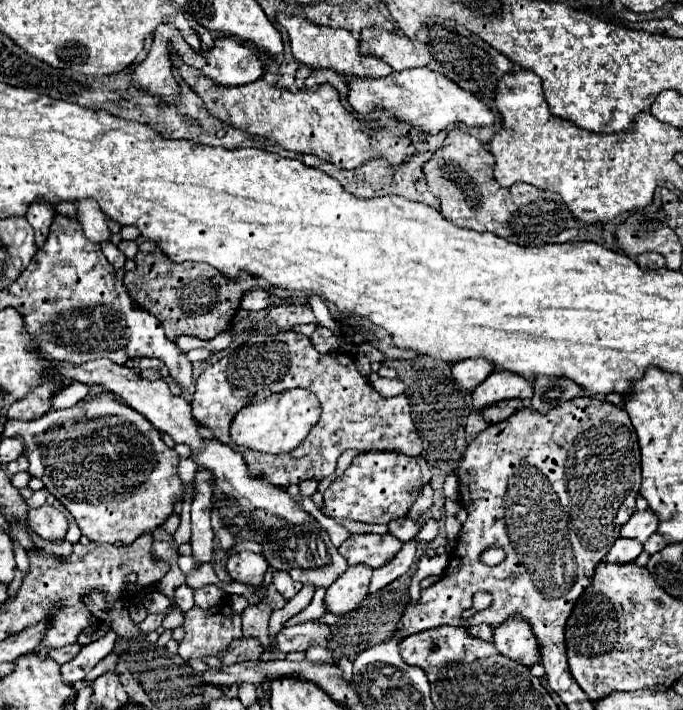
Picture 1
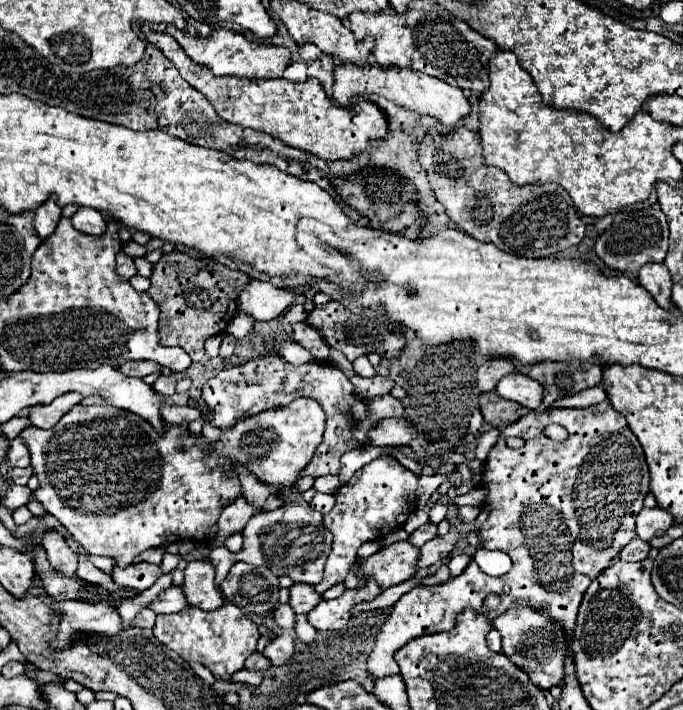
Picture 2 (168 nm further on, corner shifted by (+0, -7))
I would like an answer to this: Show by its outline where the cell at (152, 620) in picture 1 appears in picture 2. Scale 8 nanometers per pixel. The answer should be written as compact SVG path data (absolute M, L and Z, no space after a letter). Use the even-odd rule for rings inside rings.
M223 603L215 611L185 607L179 613L157 615L153 633L163 645L181 655L181 659L185 659L187 663L201 663L221 679L229 679L235 671L243 669L245 659L255 651L259 639L257 625L233 603Z

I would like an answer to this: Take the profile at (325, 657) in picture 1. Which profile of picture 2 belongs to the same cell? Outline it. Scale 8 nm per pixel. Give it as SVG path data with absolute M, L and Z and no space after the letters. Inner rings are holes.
M297 615L297 625L295 625L295 633L303 643L313 643L317 631L309 625L307 615Z

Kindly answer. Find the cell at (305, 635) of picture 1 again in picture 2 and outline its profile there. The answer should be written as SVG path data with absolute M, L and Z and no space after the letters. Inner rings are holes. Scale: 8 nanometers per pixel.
M283 633L283 635L279 635L275 641L271 641L271 643L265 647L263 655L265 655L267 659L271 659L273 665L285 665L285 663L293 657L293 651L295 651L295 641L293 641L293 637L287 635L287 633Z

